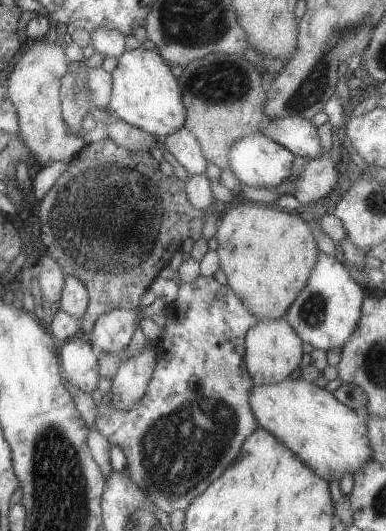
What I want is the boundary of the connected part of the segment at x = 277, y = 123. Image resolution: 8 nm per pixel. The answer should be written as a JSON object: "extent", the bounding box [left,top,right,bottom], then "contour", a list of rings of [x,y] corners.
{"extent":[262,116,321,160],"contour":[[[303,116],[267,118],[262,132],[279,145],[292,151],[295,156],[309,156],[311,160],[321,155],[317,128],[312,120]]]}

